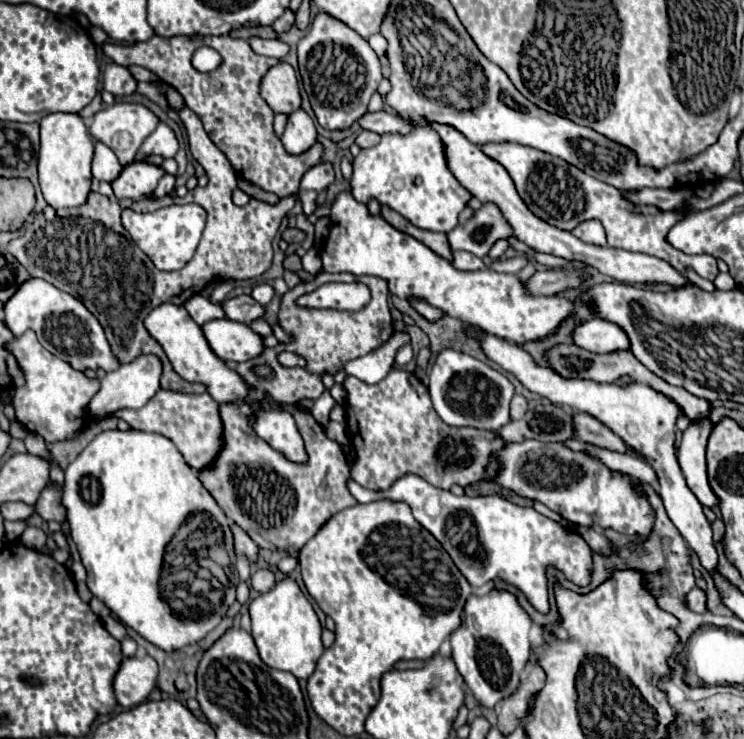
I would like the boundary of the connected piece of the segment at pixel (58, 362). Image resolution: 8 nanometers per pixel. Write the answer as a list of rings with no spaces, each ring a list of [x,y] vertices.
[[[26,331],[20,337],[4,343],[4,349],[10,351],[22,373],[24,373],[24,387],[14,395],[14,409],[16,419],[32,433],[44,437],[44,441],[66,441],[74,439],[84,429],[84,415],[88,399],[98,391],[98,379],[88,379],[84,373],[68,367],[62,359],[54,357],[50,351],[40,347],[34,331]]]

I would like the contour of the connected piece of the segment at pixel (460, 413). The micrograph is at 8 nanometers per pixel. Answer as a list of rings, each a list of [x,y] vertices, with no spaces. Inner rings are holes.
[[[442,351],[428,375],[428,391],[440,419],[452,427],[476,427],[498,431],[510,421],[508,405],[514,395],[512,383],[486,363],[456,351]]]

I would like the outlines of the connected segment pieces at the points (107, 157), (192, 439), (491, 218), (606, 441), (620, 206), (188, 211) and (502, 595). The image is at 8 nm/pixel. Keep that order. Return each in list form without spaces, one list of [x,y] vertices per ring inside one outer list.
[[[96,141],[94,143],[94,161],[92,161],[92,175],[98,179],[98,181],[114,181],[116,175],[120,175],[122,171],[122,165],[118,163],[114,151]]]
[[[160,389],[142,409],[120,411],[120,419],[124,419],[132,429],[154,431],[154,433],[168,437],[178,447],[184,461],[194,469],[200,469],[204,467],[204,463],[210,463],[212,455],[220,451],[218,403],[208,393],[188,395],[180,391]]]
[[[484,203],[476,215],[464,223],[454,227],[448,235],[450,249],[452,251],[470,251],[476,257],[484,257],[496,239],[506,239],[512,235],[512,229],[508,223],[504,223],[504,217],[500,215],[500,209],[492,203]]]
[[[572,413],[572,427],[574,427],[574,435],[584,441],[584,443],[592,443],[596,447],[606,447],[612,451],[626,451],[626,445],[622,443],[622,439],[618,439],[618,435],[614,435],[610,429],[606,429],[598,419],[592,419],[586,413]]]
[[[486,143],[480,147],[484,155],[490,159],[498,161],[512,177],[518,195],[526,203],[526,207],[546,223],[572,231],[580,221],[584,219],[600,219],[600,223],[606,229],[608,235],[608,245],[610,247],[620,247],[626,251],[636,251],[636,253],[646,253],[652,257],[658,257],[662,261],[668,261],[674,269],[684,271],[686,267],[692,267],[700,277],[714,281],[718,275],[716,259],[712,255],[686,255],[682,251],[676,251],[664,235],[668,233],[668,227],[672,223],[680,221],[682,215],[676,211],[660,211],[658,207],[640,207],[634,203],[628,203],[620,191],[608,183],[602,183],[598,179],[592,179],[578,167],[542,153],[538,149],[518,145],[518,143]]]
[[[170,205],[162,207],[156,213],[146,213],[146,215],[134,213],[130,207],[124,207],[122,211],[124,229],[160,271],[176,271],[192,259],[200,235],[204,231],[204,223],[206,223],[206,211],[200,205]]]
[[[490,589],[486,595],[470,595],[462,619],[464,625],[450,635],[452,659],[480,705],[494,707],[504,695],[510,695],[516,689],[528,663],[532,619],[520,607],[516,595],[506,589]]]

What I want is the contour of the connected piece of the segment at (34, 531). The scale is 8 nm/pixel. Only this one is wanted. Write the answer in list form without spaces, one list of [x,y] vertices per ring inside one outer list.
[[[28,527],[28,529],[22,533],[22,543],[24,543],[26,547],[30,547],[30,549],[40,551],[40,549],[44,549],[44,545],[46,545],[46,533],[44,533],[42,529],[38,529],[38,527]]]

